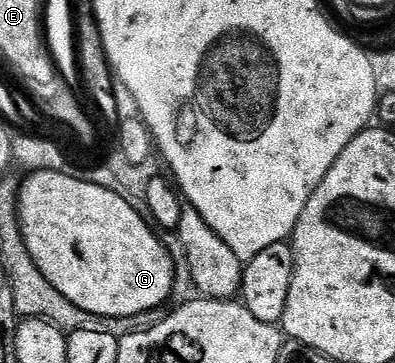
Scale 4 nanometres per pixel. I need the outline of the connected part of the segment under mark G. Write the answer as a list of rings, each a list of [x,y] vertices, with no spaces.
[[[33,171],[22,188],[22,194],[19,200],[16,200],[18,217],[22,223],[22,237],[28,246],[28,254],[32,254],[32,258],[36,262],[36,266],[40,266],[40,274],[42,280],[46,284],[56,286],[56,290],[60,290],[60,294],[64,294],[64,298],[68,298],[68,302],[72,302],[72,306],[80,306],[80,310],[84,310],[88,314],[96,314],[103,316],[109,320],[129,321],[130,316],[142,316],[145,312],[150,312],[153,308],[158,308],[170,295],[174,292],[174,260],[170,257],[168,249],[162,245],[162,240],[157,236],[159,233],[148,223],[147,217],[141,211],[137,212],[133,208],[131,201],[127,199],[121,191],[114,191],[105,188],[102,185],[96,185],[81,175],[69,176],[69,171]]]

